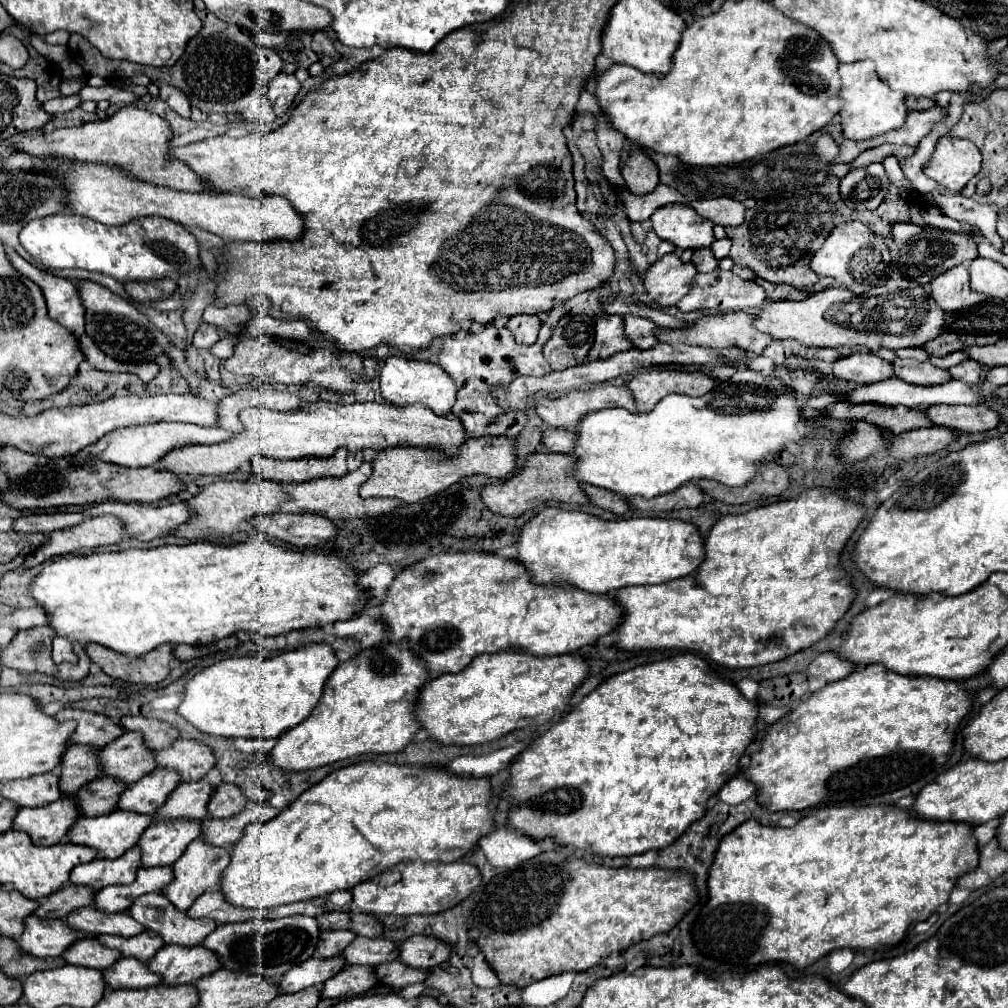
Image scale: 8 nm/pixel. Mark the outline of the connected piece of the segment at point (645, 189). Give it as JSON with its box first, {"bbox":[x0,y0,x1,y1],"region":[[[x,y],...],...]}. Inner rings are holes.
{"bbox":[623,151,659,195],"region":[[[633,151],[629,155],[627,165],[623,167],[623,179],[633,195],[647,195],[659,185],[657,167],[643,151]]]}

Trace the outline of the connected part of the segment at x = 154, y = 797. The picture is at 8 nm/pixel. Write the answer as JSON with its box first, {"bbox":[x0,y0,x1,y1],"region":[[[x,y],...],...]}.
{"bbox":[117,769,177,815],"region":[[[157,769],[137,783],[129,785],[119,795],[117,809],[151,815],[165,803],[177,783],[177,773],[169,773],[169,769]]]}

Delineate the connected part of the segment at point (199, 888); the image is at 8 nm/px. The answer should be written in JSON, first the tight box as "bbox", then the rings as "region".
{"bbox":[163,839,229,911],"region":[[[195,839],[193,843],[187,845],[185,853],[175,861],[175,865],[173,865],[173,881],[163,889],[163,895],[179,911],[185,911],[195,903],[195,899],[199,895],[203,895],[211,887],[213,887],[213,891],[219,891],[219,877],[221,877],[223,869],[227,867],[227,863],[229,863],[229,851],[227,849],[217,849],[213,845],[205,845],[205,841],[201,841],[201,839]]]}

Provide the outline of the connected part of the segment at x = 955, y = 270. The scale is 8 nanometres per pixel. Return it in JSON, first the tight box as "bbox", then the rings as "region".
{"bbox":[931,263,983,311],"region":[[[965,263],[951,267],[931,281],[931,295],[943,311],[961,311],[983,301],[981,293],[969,287],[969,269]]]}

